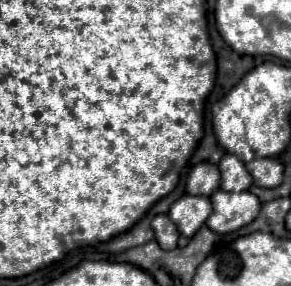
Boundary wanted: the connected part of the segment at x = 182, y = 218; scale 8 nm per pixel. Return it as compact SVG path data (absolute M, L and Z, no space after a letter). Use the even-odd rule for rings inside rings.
M185 195L177 199L169 211L171 221L175 221L175 227L185 237L193 237L205 225L209 215L211 215L211 201L209 197L199 195L197 197Z

